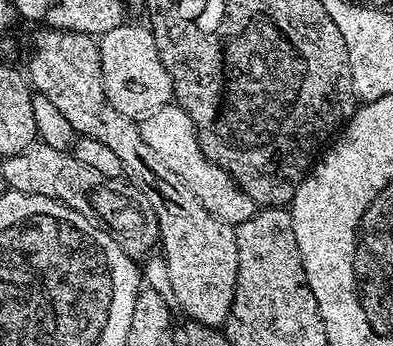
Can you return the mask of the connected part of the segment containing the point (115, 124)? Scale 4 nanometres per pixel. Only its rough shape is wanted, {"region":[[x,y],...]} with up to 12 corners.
{"region":[[41,30],[26,68],[152,202],[171,298],[223,328],[238,241],[108,103],[100,45]]}

